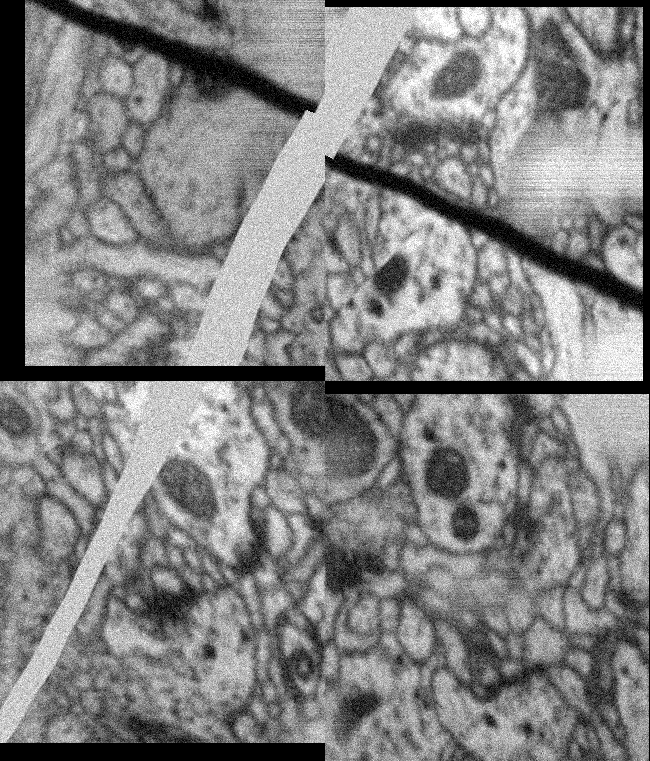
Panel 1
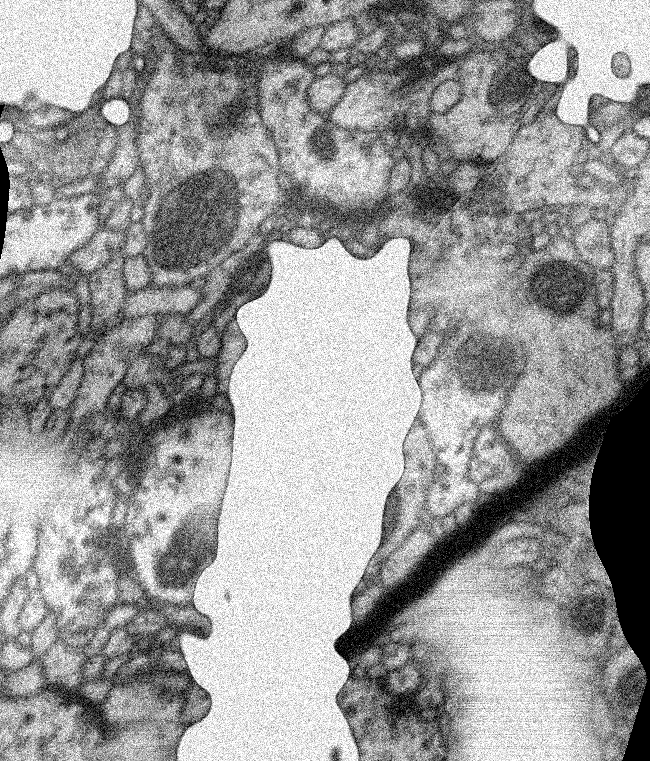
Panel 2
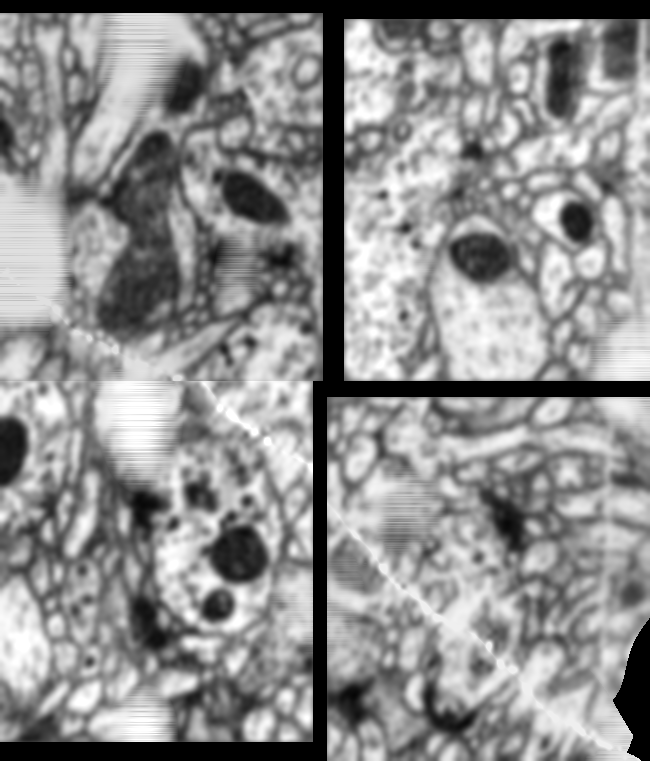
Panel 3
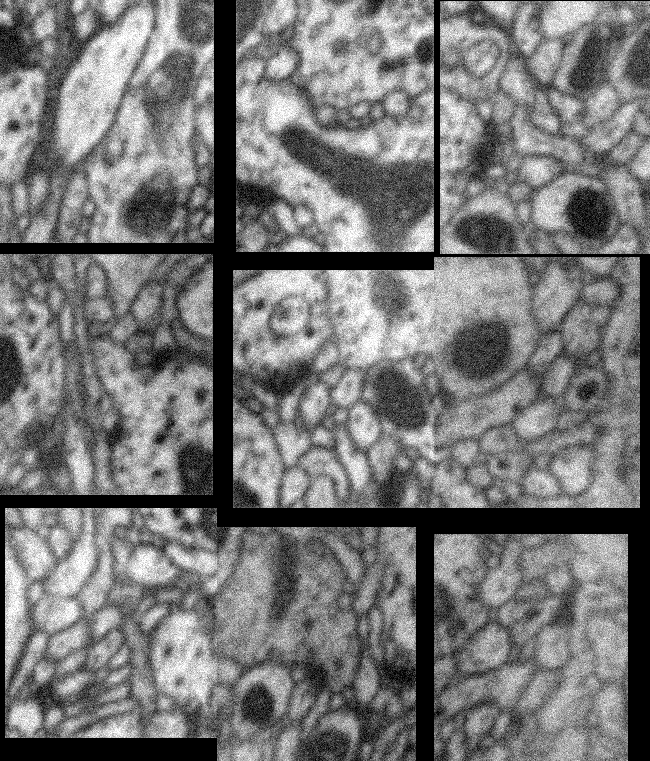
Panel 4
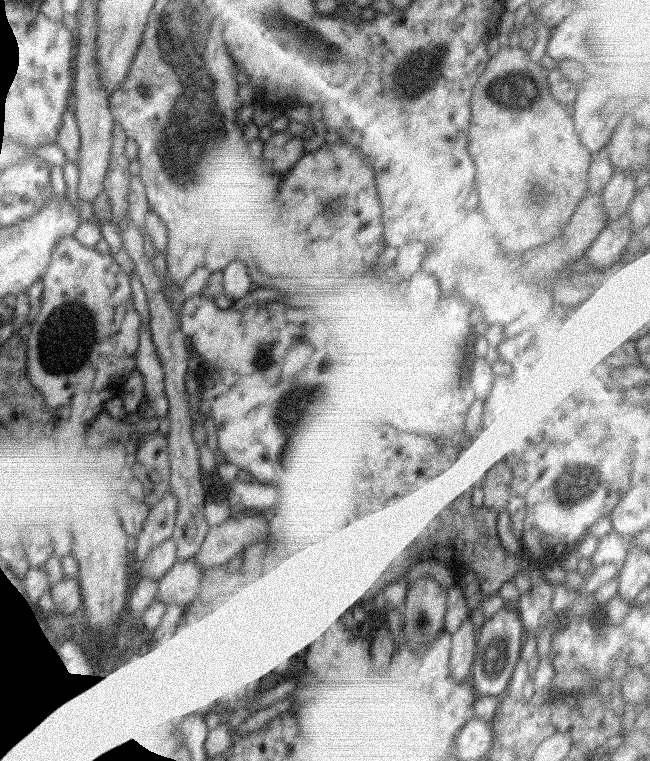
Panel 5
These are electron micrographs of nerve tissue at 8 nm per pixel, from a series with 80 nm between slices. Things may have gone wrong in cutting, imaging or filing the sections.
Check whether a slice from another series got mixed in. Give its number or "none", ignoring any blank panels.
none

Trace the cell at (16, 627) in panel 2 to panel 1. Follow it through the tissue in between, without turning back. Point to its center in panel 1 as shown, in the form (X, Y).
(592, 591)

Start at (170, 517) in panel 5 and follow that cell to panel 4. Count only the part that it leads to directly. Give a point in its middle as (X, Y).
(71, 575)

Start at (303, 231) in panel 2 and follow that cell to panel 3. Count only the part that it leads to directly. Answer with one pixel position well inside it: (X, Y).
(239, 297)

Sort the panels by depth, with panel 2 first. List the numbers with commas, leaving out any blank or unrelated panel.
2, 1, 3, 5, 4

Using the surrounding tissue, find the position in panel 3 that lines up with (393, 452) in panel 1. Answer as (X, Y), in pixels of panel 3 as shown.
(293, 538)

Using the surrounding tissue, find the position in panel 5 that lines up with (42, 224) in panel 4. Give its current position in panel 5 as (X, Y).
(91, 177)

